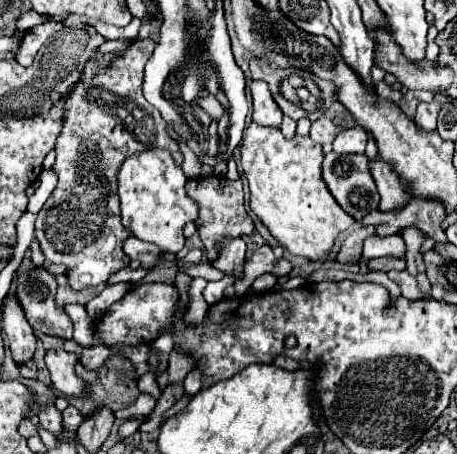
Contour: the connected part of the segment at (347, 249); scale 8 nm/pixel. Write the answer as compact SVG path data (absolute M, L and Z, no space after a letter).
M373 225L353 229L353 231L347 235L347 239L343 241L341 251L337 253L337 259L335 259L335 261L339 261L339 263L357 263L357 261L361 259L363 241L365 241L369 235L375 235L375 227L373 227Z

